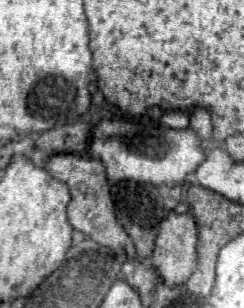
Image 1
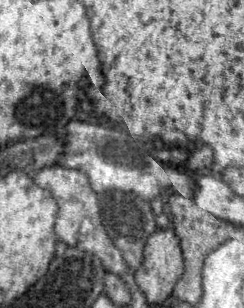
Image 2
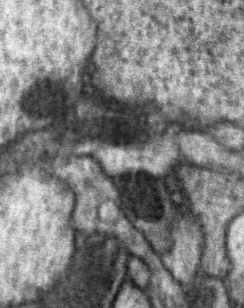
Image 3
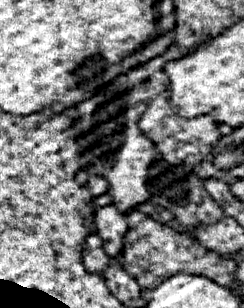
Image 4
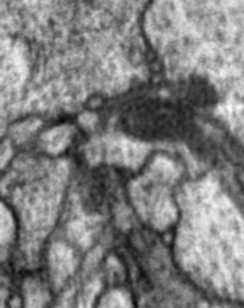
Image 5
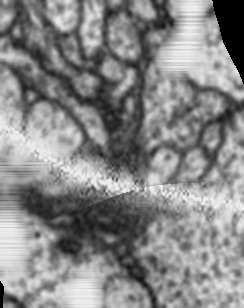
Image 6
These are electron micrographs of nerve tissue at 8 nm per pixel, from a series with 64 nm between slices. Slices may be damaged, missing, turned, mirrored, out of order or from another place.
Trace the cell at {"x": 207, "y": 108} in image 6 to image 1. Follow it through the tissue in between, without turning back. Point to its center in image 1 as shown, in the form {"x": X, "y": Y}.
{"x": 218, "y": 220}

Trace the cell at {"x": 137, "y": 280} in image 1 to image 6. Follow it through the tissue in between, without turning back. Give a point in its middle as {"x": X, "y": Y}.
{"x": 69, "y": 47}

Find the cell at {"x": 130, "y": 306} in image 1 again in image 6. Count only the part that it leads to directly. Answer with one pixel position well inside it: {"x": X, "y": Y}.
{"x": 62, "y": 12}

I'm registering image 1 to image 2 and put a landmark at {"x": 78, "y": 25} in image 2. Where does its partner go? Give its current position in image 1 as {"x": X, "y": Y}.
{"x": 72, "y": 0}

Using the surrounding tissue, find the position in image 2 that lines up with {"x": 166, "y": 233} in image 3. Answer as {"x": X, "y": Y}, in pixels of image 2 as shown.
{"x": 145, "y": 254}

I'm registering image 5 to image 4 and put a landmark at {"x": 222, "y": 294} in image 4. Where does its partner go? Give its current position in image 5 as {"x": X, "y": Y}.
{"x": 5, "y": 263}

